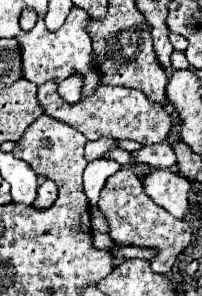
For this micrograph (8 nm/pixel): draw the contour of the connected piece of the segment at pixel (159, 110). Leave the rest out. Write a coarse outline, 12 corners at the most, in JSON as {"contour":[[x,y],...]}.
{"contour":[[57,82],[37,92],[45,114],[87,140],[167,140],[171,114],[141,90],[103,84],[69,104]]}

